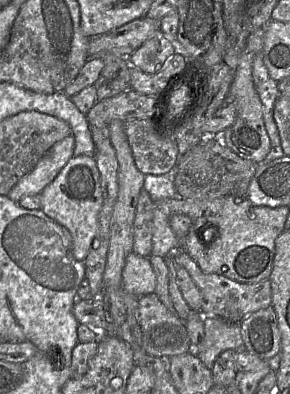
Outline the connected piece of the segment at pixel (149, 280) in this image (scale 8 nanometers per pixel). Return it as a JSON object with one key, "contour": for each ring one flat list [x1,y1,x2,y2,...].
{"contour":[[134,253,126,257,122,270,122,291,126,294,142,297,155,293,156,275,149,257,140,257]]}

